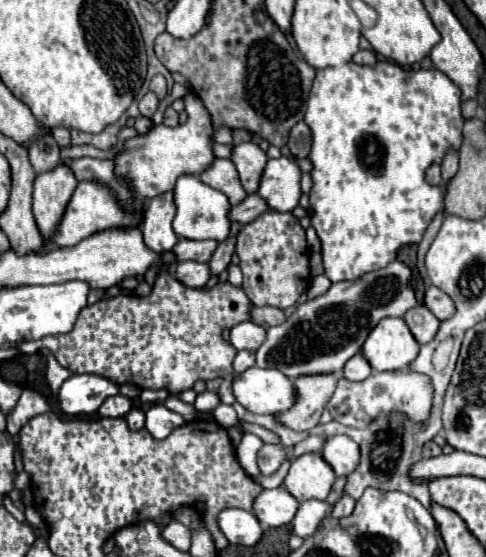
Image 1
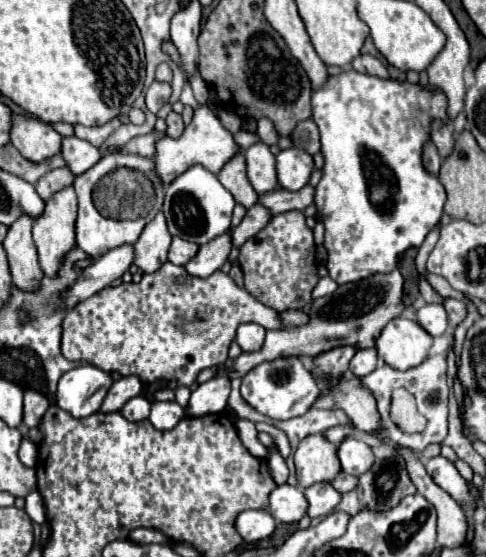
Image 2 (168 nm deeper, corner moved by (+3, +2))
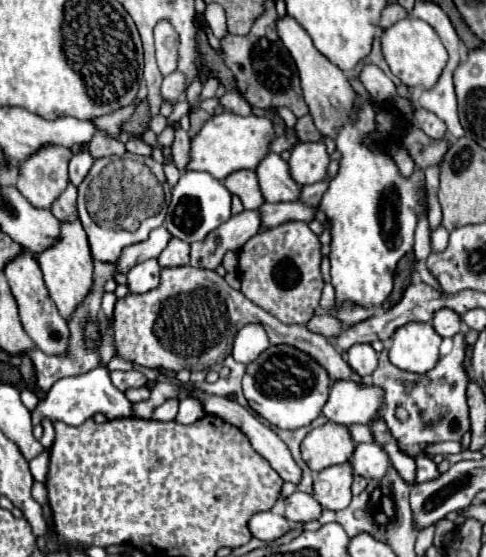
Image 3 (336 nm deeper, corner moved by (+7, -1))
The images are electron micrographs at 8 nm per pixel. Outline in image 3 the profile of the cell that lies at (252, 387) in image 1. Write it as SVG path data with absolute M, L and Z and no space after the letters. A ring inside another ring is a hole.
M270 345L256 361L248 363L242 389L248 405L260 417L280 429L298 429L310 425L320 415L330 391L326 371L312 361L310 355L290 345Z

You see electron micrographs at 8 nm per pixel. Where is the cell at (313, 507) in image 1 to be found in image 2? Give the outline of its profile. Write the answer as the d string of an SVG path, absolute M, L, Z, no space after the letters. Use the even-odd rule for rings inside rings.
M318 482L312 484L304 490L306 498L308 498L308 516L310 518L318 518L318 516L326 516L330 514L342 500L342 494L332 486L332 482Z

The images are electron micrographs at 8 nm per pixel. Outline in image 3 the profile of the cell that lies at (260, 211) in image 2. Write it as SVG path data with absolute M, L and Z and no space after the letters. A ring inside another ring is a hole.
M262 203L260 205L260 221L262 229L278 227L286 221L310 221L314 217L314 207L306 207L302 203Z

